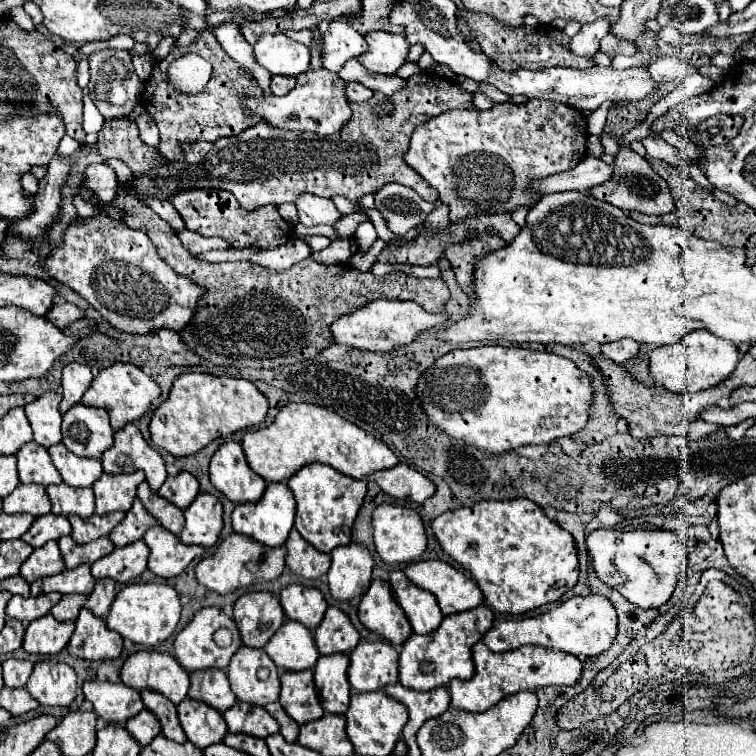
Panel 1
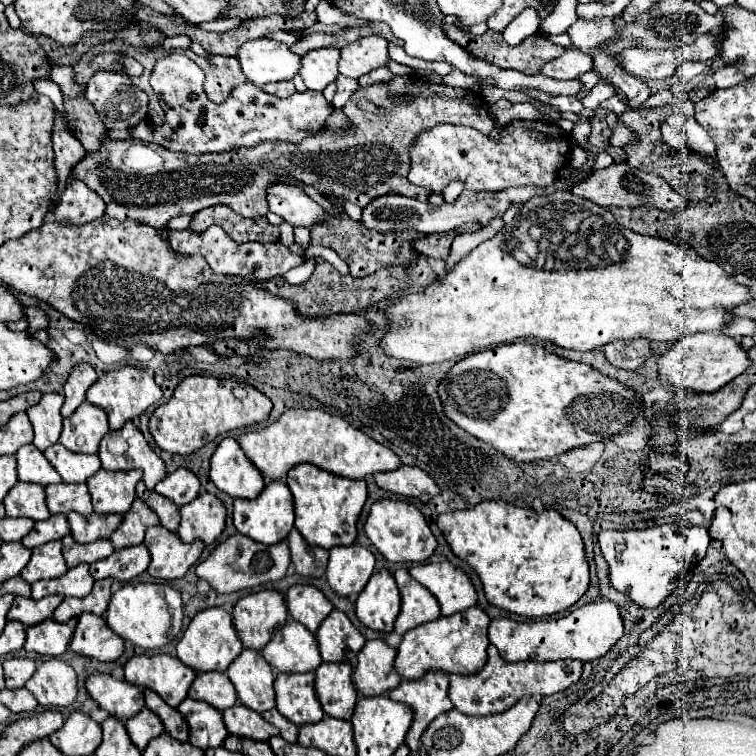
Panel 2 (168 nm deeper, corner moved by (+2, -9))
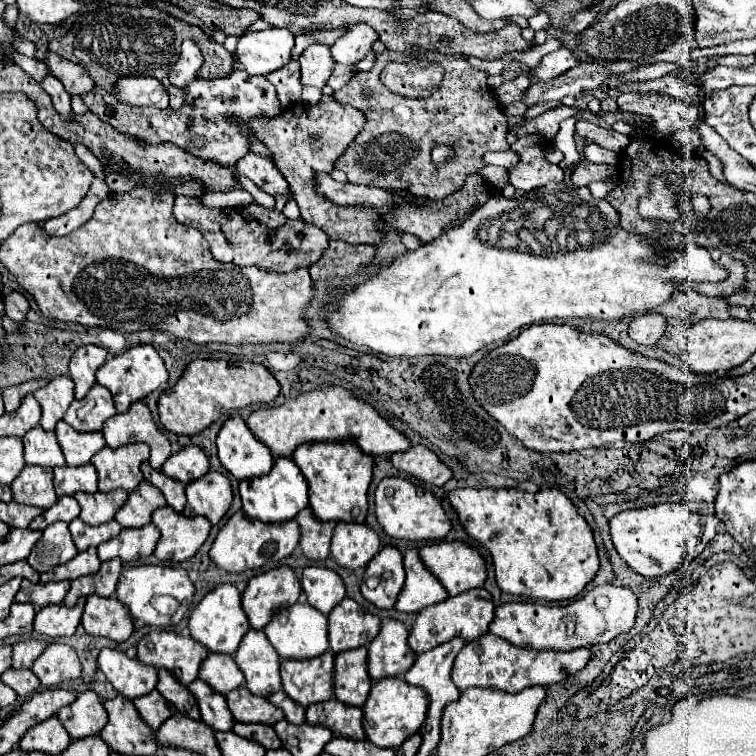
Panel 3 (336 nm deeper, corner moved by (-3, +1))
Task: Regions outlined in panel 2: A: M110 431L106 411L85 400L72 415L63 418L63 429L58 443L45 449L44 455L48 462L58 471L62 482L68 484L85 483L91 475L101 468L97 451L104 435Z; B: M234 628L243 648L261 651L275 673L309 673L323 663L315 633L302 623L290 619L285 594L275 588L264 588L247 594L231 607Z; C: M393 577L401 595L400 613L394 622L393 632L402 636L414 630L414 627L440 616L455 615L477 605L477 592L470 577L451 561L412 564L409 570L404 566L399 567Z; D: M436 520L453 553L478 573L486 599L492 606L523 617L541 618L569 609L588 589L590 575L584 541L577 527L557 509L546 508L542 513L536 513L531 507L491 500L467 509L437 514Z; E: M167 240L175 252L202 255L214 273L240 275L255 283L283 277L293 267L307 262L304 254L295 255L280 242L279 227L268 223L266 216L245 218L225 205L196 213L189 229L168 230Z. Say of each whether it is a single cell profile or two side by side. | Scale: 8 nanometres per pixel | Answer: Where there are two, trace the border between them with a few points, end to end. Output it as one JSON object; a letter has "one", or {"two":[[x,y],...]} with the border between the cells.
{"A":{"two":[[58,442],[61,442],[76,453],[96,454]]},"B":{"two":[[289,619],[271,635],[261,650]]},"C":{"two":[[409,570],[408,573],[436,599],[441,615]]},"D":"one","E":{"two":[[188,230],[200,232],[210,224],[217,224],[237,242],[279,240]]}}

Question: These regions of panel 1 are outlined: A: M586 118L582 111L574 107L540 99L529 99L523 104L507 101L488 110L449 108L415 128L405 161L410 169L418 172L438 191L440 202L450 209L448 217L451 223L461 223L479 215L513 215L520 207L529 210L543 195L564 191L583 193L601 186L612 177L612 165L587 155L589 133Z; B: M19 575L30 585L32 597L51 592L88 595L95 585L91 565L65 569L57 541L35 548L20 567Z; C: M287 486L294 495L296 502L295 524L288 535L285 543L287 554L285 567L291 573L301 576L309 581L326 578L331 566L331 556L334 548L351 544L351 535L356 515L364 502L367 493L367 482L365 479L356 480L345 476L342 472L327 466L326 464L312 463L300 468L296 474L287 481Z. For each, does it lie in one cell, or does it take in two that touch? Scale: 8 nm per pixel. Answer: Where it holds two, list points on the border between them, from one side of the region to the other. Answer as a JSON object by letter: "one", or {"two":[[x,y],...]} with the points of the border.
{"A":{"two":[[586,154],[570,169],[536,179],[531,184],[531,187],[536,192],[543,194]]},"B":{"two":[[64,570],[53,575],[38,578],[30,585]]},"C":{"two":[[294,527],[318,550],[328,553]]}}

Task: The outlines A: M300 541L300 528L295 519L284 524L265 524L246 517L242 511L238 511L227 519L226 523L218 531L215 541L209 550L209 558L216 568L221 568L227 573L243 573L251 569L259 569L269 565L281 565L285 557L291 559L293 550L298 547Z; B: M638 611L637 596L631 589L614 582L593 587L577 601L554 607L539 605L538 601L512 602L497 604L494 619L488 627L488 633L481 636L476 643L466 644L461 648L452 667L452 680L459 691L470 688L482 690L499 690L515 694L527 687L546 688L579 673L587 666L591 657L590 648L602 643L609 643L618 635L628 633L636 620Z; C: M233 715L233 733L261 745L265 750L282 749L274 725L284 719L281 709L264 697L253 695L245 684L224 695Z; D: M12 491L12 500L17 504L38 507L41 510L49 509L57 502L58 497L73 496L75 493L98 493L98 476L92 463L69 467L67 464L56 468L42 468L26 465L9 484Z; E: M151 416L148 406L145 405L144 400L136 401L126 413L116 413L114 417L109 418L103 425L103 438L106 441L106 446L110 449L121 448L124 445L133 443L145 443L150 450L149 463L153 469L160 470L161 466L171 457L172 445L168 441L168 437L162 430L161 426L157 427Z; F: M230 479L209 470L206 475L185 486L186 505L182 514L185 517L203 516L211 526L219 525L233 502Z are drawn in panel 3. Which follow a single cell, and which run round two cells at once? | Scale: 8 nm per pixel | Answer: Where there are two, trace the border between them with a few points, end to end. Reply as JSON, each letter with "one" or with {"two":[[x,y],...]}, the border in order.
{"A":"one","B":{"two":[[488,632],[505,638],[515,645],[534,650],[573,650],[580,647],[589,649]]},"C":{"two":[[235,722],[260,722],[273,726]]},"D":{"two":[[53,468],[51,480],[54,491],[58,496]]},"E":"one","F":"one"}

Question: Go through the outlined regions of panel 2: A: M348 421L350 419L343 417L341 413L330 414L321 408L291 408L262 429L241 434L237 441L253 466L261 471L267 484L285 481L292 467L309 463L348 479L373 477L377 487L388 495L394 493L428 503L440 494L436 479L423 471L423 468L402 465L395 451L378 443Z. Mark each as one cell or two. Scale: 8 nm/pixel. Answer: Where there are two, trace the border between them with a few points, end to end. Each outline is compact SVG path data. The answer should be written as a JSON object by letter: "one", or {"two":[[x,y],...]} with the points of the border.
{"A":{"two":[[401,465],[393,470],[376,472],[371,476]]}}

